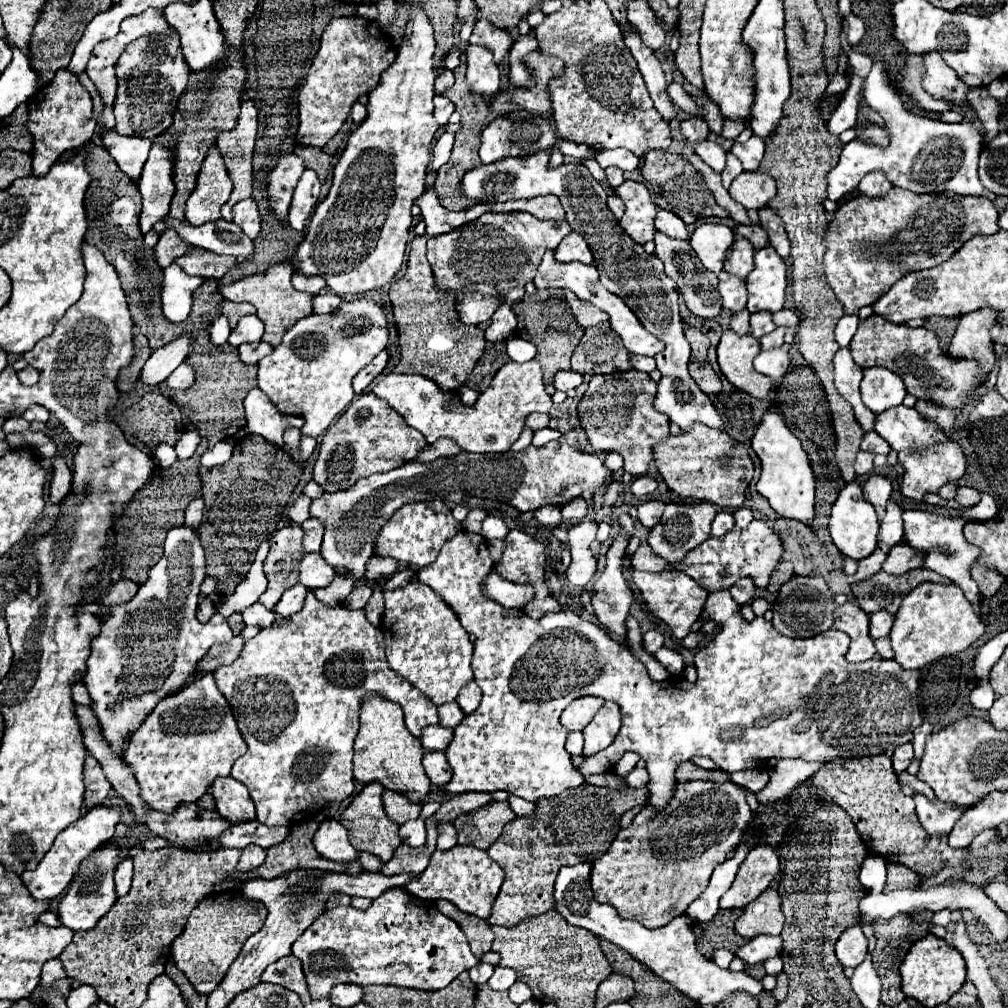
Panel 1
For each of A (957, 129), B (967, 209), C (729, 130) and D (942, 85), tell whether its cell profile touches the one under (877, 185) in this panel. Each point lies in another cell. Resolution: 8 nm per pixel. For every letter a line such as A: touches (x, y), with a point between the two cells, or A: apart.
A: touches (876, 171)
B: touches (876, 197)
C: apart
D: apart

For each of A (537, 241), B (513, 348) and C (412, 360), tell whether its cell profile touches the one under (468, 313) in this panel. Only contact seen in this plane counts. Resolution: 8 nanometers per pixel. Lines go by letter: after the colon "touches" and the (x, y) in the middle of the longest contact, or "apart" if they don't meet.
A: touches (485, 295)
B: apart
C: touches (460, 319)

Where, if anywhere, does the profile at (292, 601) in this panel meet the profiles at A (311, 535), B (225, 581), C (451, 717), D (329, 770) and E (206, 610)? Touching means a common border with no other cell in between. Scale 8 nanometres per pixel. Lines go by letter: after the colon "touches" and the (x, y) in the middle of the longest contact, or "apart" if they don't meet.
A: apart
B: apart
C: apart
D: touches (301, 608)
E: apart

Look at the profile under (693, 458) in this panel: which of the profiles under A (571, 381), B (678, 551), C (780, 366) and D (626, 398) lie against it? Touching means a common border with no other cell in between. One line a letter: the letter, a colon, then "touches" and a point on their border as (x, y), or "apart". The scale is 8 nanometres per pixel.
A: apart
B: touches (708, 501)
C: apart
D: touches (656, 445)

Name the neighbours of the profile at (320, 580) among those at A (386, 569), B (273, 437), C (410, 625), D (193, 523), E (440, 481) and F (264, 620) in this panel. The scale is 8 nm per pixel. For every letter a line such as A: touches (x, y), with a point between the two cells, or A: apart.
A: apart
B: apart
C: apart
D: apart
E: touches (329, 564)
F: apart

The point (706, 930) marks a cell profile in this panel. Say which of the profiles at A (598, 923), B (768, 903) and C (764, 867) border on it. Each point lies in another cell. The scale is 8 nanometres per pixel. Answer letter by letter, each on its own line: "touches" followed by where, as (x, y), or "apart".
A: touches (696, 943)
B: touches (735, 930)
C: touches (730, 909)

